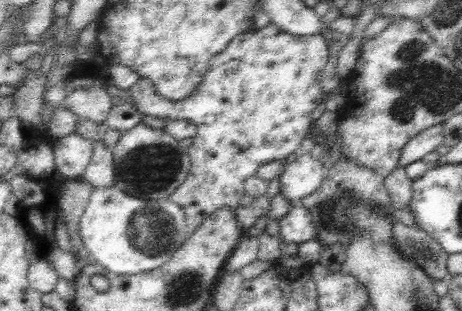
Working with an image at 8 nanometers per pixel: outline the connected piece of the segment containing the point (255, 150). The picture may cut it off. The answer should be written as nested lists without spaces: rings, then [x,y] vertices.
[[[270,23],[262,29],[241,32],[223,53],[218,53],[209,64],[205,79],[199,89],[183,101],[167,101],[156,92],[154,83],[146,78],[130,89],[134,107],[143,115],[153,115],[172,121],[187,121],[196,126],[192,146],[188,149],[191,160],[186,181],[168,199],[178,204],[184,213],[187,228],[192,233],[198,224],[218,209],[235,210],[245,194],[244,181],[256,176],[258,169],[267,162],[292,158],[300,153],[312,111],[324,96],[319,80],[326,66],[329,51],[324,39],[318,36],[292,36]]]

